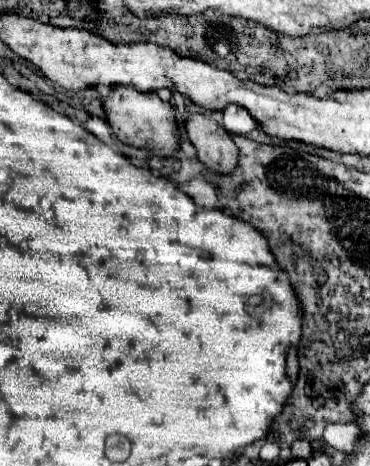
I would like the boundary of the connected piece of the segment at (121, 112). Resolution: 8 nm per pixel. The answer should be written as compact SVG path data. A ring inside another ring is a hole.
M115 86L113 92L103 98L103 108L109 126L113 128L115 136L135 148L151 150L155 156L173 156L179 150L179 132L177 132L177 122L175 122L175 110L171 108L169 102L163 102L157 94L143 94L135 88L125 88L125 86Z

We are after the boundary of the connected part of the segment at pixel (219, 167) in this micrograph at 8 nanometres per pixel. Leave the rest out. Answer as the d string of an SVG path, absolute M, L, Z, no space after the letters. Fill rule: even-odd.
M189 114L187 134L197 150L197 158L213 172L231 174L237 166L239 150L231 136L209 114Z

